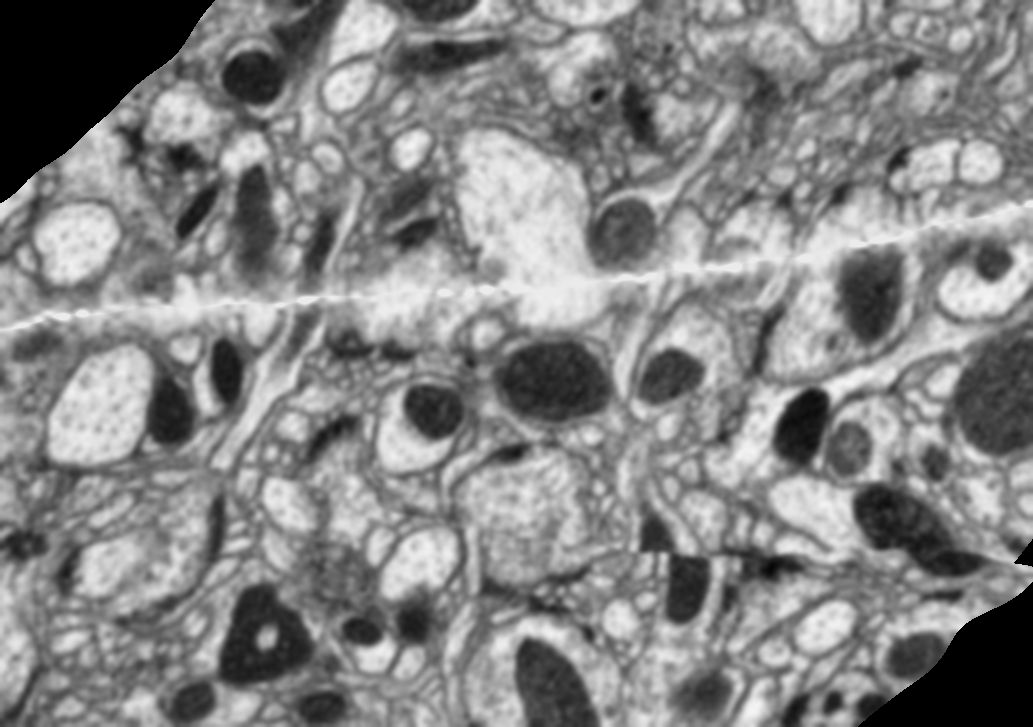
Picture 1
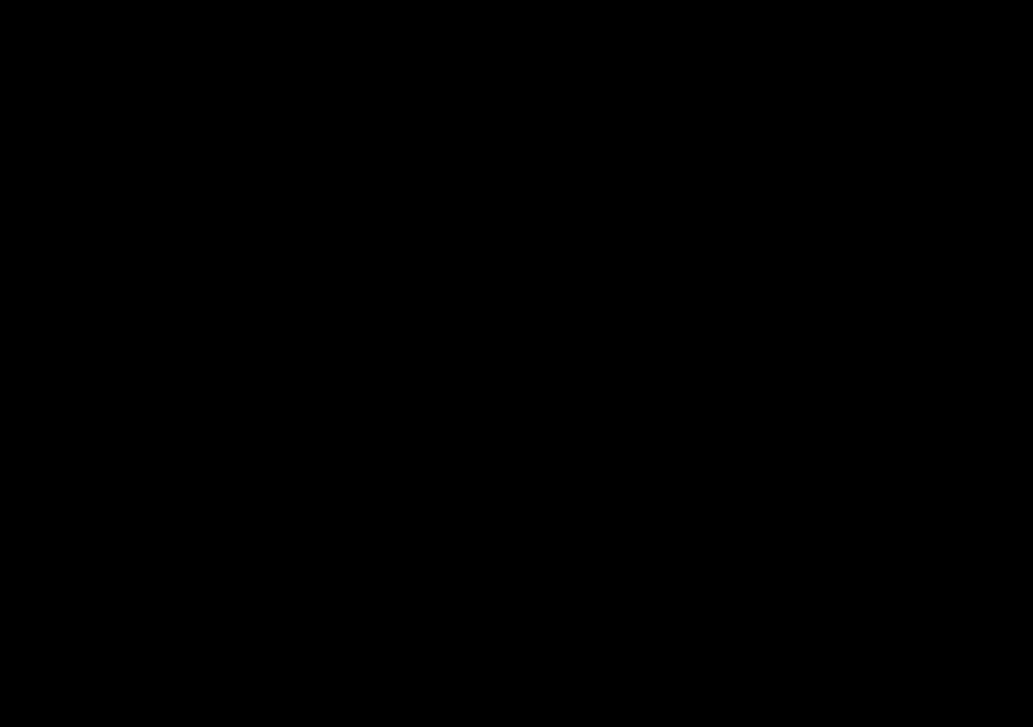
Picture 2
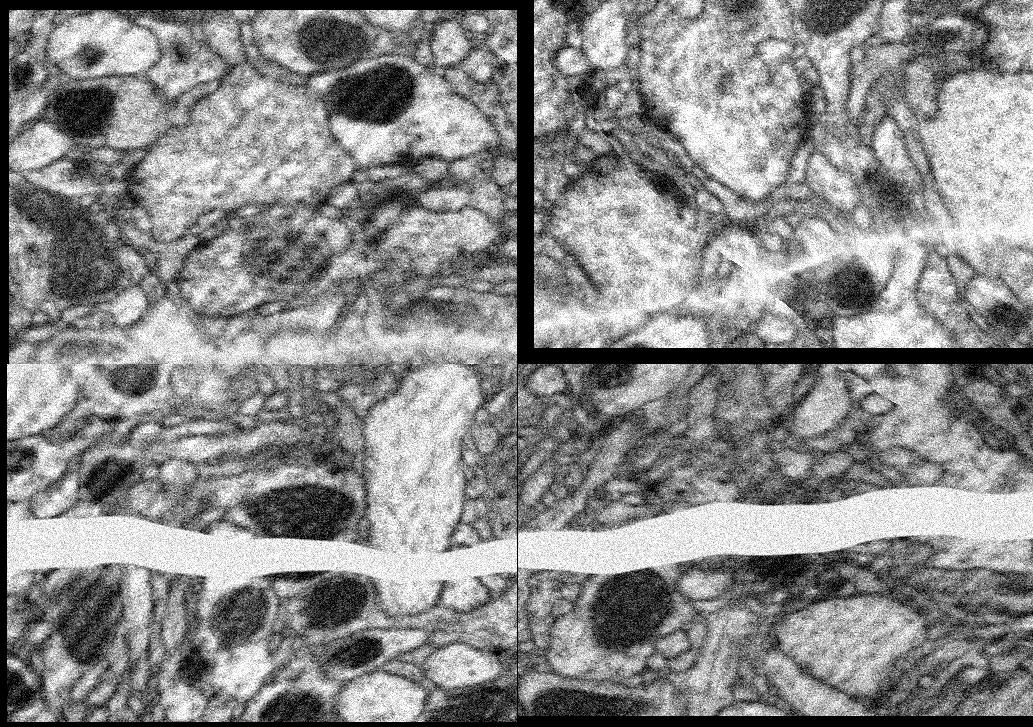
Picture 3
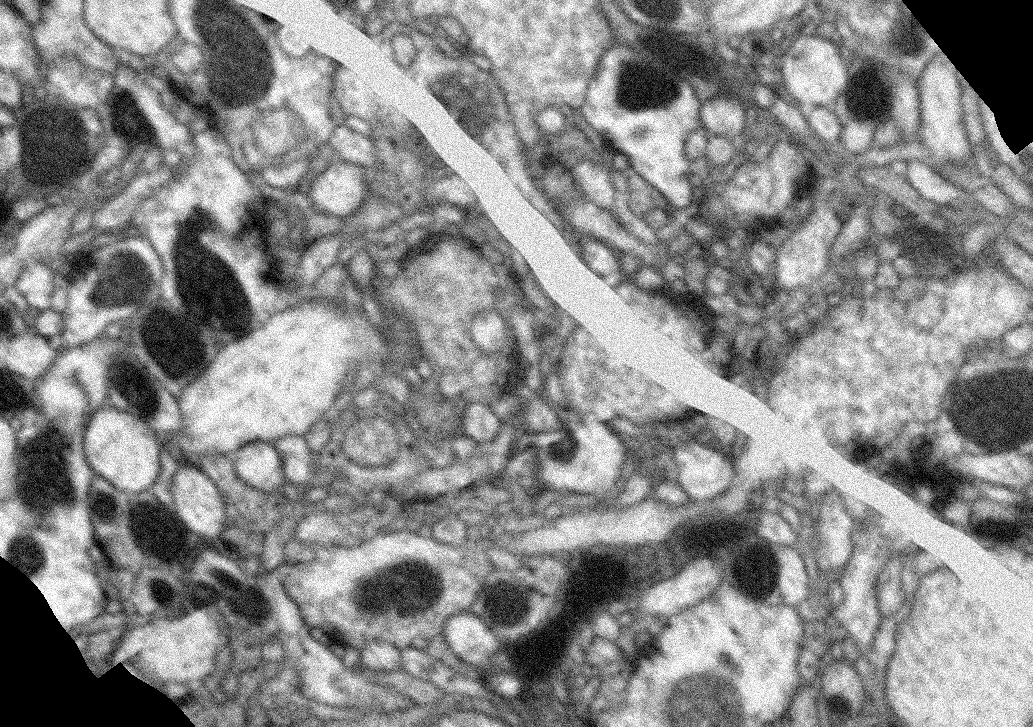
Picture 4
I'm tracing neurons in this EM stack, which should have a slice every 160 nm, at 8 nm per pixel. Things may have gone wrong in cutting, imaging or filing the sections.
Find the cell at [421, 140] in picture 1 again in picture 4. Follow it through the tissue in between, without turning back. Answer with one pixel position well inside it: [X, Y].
[259, 465]

